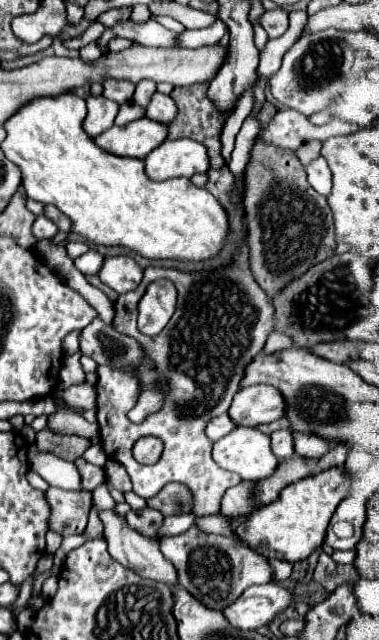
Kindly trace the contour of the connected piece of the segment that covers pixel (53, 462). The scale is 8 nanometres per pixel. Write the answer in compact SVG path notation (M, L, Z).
M35 446L29 450L29 462L31 470L39 472L39 476L49 482L49 486L63 488L63 490L79 490L81 478L73 462L61 460L55 454L39 452Z

